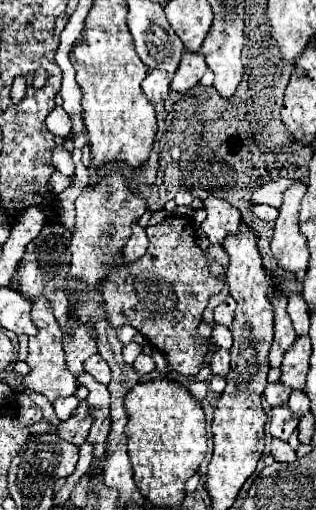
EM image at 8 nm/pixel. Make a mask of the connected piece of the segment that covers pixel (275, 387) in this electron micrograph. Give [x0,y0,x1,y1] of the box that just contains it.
[264,382,292,406]

